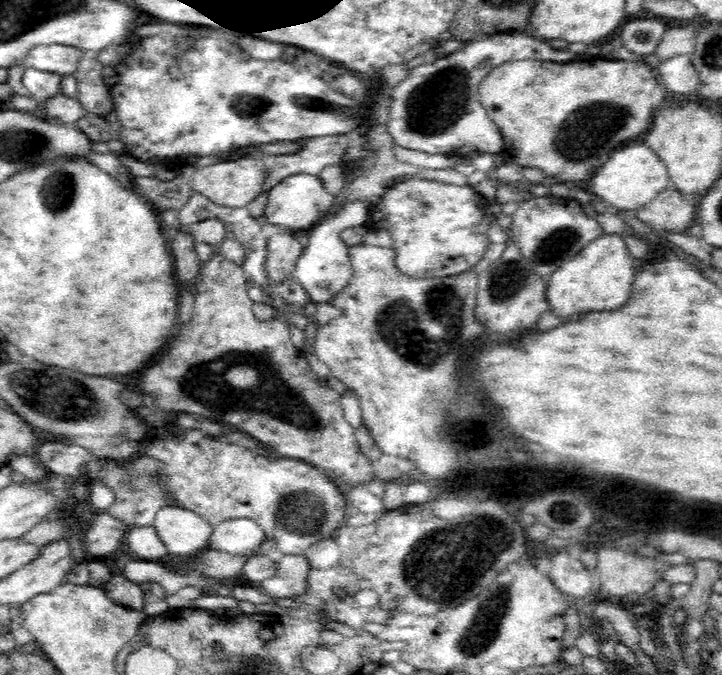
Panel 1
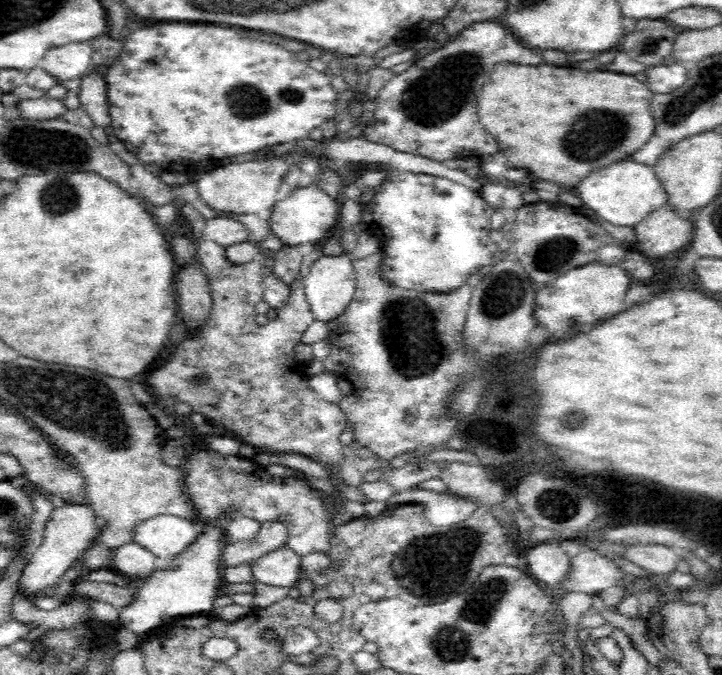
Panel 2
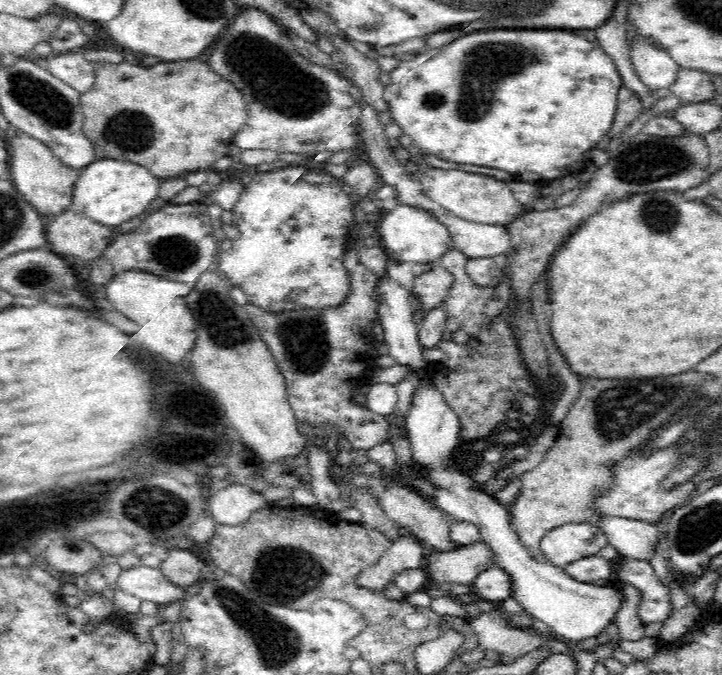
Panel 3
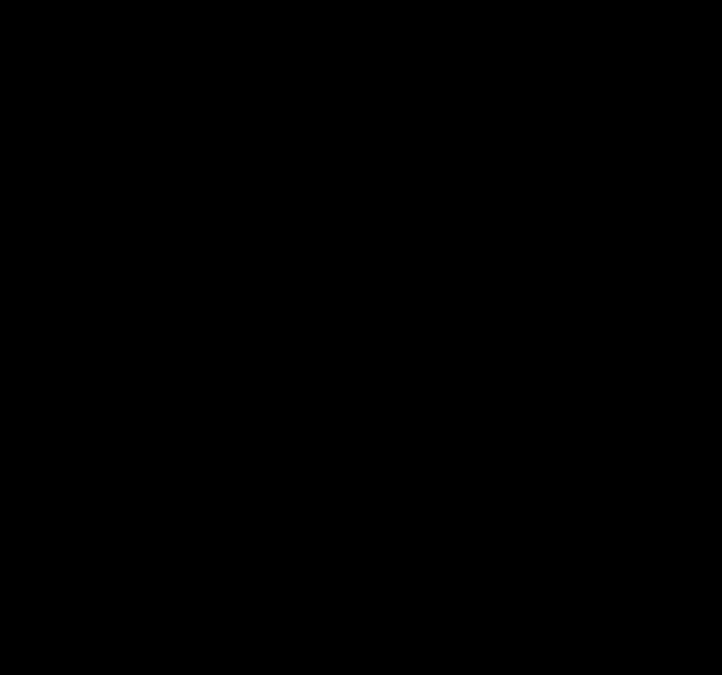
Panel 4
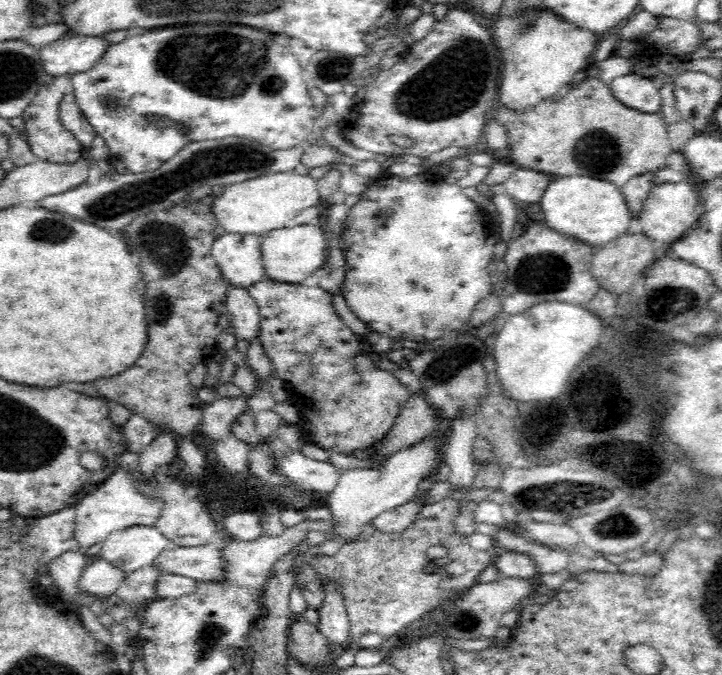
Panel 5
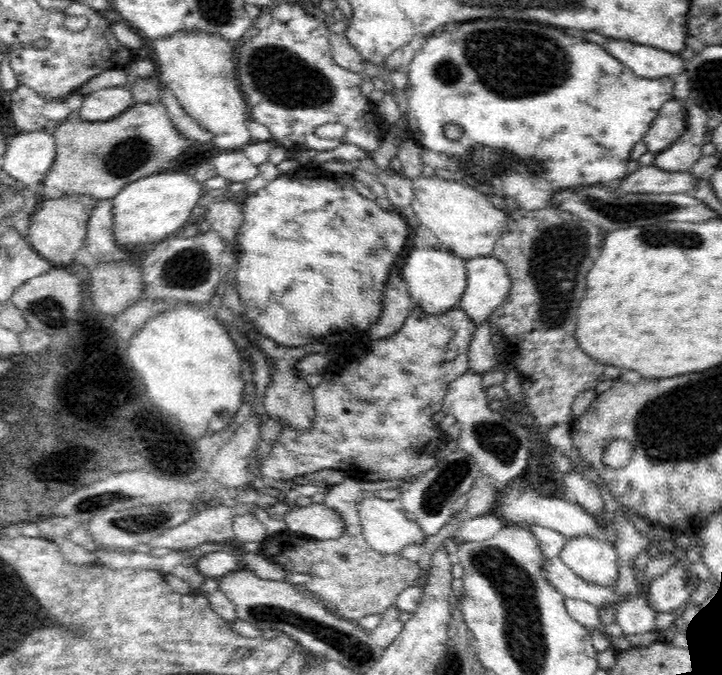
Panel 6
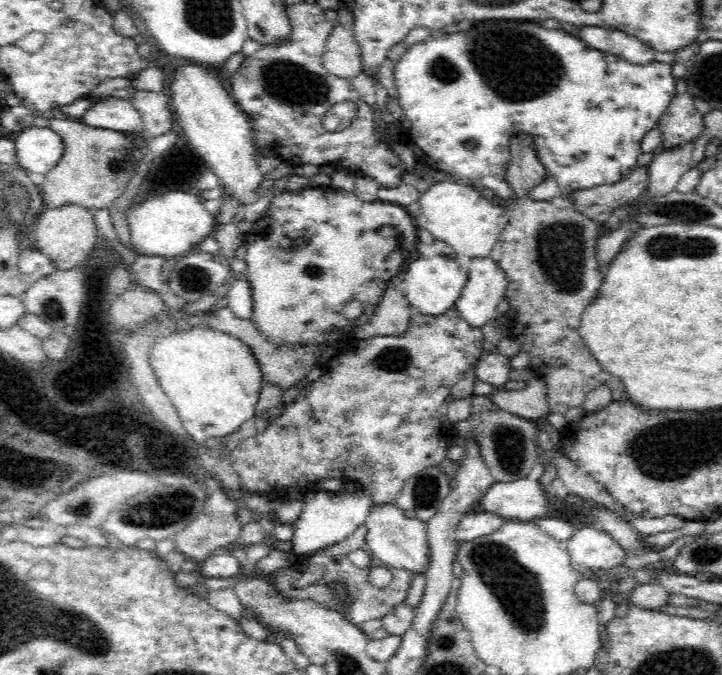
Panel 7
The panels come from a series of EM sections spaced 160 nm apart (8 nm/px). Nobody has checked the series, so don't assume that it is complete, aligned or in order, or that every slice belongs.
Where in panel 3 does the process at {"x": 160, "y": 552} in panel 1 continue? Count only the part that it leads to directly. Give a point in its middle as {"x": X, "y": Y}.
{"x": 593, "y": 570}

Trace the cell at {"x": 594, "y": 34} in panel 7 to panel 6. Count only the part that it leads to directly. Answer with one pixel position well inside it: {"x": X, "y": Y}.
{"x": 648, "y": 63}

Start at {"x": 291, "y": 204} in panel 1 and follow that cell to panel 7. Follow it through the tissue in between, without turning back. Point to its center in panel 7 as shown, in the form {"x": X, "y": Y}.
{"x": 432, "y": 284}

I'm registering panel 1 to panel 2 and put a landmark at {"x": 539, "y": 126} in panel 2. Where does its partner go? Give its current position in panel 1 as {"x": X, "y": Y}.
{"x": 539, "y": 124}

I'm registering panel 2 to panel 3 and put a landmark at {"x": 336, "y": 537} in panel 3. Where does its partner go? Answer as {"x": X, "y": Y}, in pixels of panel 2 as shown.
{"x": 378, "y": 531}

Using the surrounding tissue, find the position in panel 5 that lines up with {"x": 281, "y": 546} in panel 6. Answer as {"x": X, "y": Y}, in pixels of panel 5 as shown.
{"x": 442, "y": 548}

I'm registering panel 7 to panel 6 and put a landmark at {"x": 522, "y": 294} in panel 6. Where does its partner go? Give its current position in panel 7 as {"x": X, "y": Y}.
{"x": 522, "y": 286}

